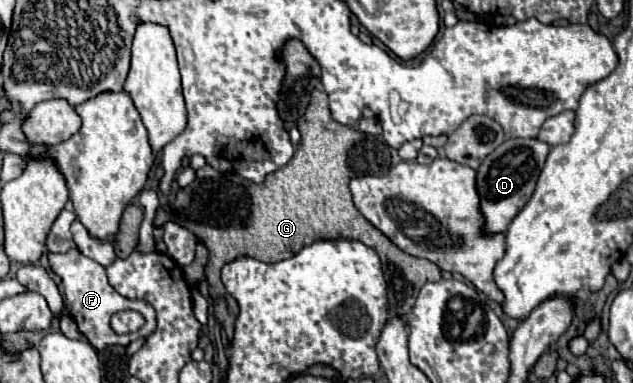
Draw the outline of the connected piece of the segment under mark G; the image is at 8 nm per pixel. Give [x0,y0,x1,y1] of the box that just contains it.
[155,90,441,340]

